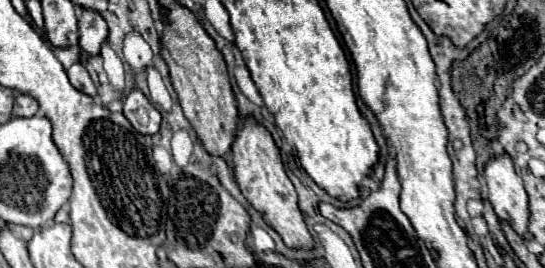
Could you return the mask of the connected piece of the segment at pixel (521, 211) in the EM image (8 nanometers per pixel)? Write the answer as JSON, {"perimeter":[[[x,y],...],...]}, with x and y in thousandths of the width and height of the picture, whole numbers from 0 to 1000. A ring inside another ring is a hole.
{"perimeter":[[[930,575],[905,590],[890,619],[890,679],[897,701],[897,754],[905,761],[912,813],[934,828],[956,888],[967,888],[971,739],[960,701],[960,672],[945,649],[941,604]]]}

